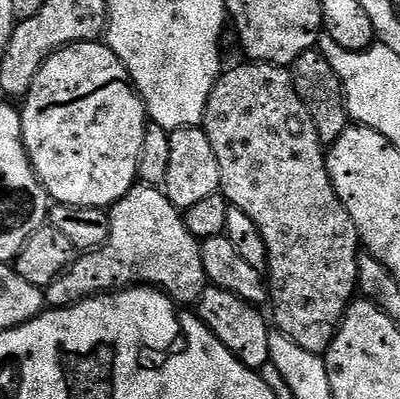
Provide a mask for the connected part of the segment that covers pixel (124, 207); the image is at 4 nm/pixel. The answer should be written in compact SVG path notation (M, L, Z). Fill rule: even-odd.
M136 186L130 188L125 194L125 198L121 198L115 204L111 205L109 209L109 215L111 217L111 229L109 230L109 238L106 244L102 244L94 252L85 252L76 255L72 260L71 265L67 267L66 272L62 276L56 278L53 283L45 289L45 300L52 309L67 308L70 304L80 304L82 300L86 300L92 296L102 296L105 292L118 292L125 288L132 286L150 286L152 288L158 288L159 291L165 293L171 297L176 304L180 306L194 305L200 298L201 294L209 286L207 275L205 274L205 266L201 262L201 250L199 249L200 241L196 240L194 234L187 229L187 222L184 213L173 206L173 202L169 202L169 198L163 193L162 187L159 186Z

